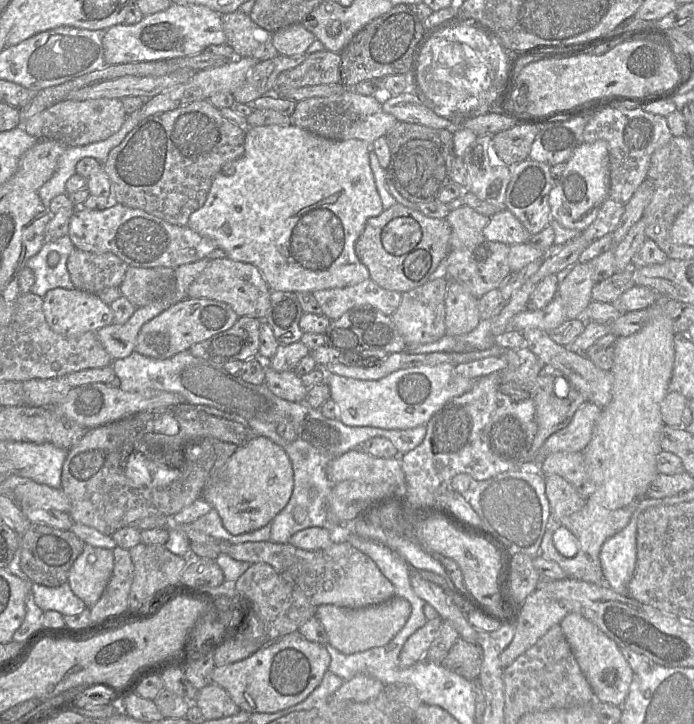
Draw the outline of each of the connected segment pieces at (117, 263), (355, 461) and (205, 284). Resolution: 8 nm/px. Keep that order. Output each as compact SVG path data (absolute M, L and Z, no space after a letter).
M75 249L67 261L67 270L74 288L98 294L111 287L119 287L129 265L112 253L91 253Z
M354 449L332 459L326 467L326 474L333 484L344 480L387 483L397 488L397 492L405 493L401 456L397 452L395 458L377 458L360 449Z
M223 257L210 260L206 268L190 285L188 298L207 298L221 301L228 304L239 317L249 316L264 320L270 308L271 292L256 266Z

